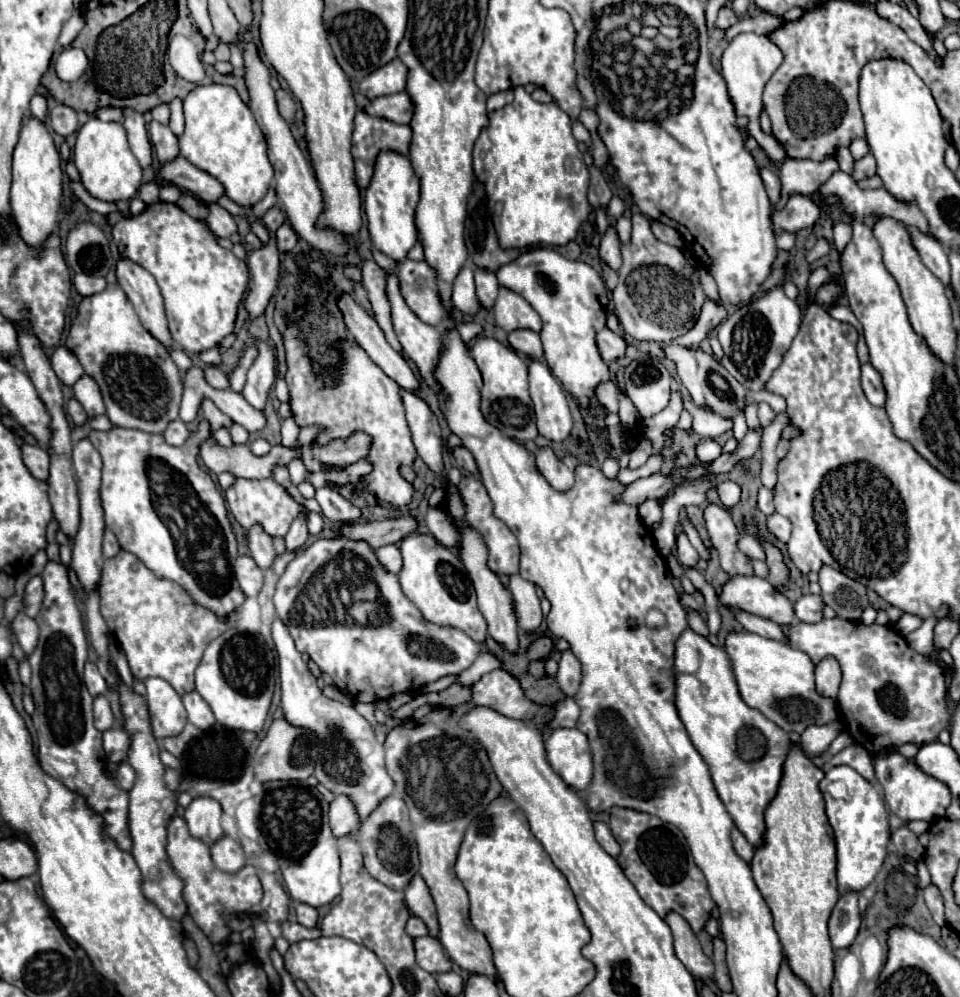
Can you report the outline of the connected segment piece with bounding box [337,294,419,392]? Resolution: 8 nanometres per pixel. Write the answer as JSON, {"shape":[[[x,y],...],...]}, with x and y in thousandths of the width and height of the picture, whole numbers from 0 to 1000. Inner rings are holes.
{"shape":[[[355,295],[355,297],[351,299],[351,307],[353,307],[355,315],[357,315],[357,321],[359,321],[364,339],[368,339],[368,341],[384,355],[384,359],[386,359],[405,379],[409,379],[418,389],[432,393],[432,391],[436,389],[436,381],[432,379],[432,375],[430,375],[430,371],[426,369],[426,365],[422,363],[422,359],[420,359],[416,353],[411,353],[411,351],[403,345],[403,341],[401,341],[401,337],[399,337],[399,331],[391,325],[391,321],[389,321],[364,295]]]}

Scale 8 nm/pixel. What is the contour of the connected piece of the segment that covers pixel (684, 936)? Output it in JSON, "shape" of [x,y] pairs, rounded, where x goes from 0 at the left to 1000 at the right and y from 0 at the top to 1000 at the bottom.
{"shape":[[[699,915],[693,925],[697,927],[703,941],[703,957],[714,967],[714,971],[728,983],[743,981],[743,963],[732,957],[732,951],[720,935],[718,927],[703,915]]]}

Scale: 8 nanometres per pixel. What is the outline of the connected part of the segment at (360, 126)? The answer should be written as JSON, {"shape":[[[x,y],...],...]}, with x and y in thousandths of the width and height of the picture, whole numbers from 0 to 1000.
{"shape":[[[374,110],[370,114],[370,130],[368,130],[368,144],[366,144],[366,156],[370,160],[370,183],[376,191],[380,191],[386,183],[389,171],[391,171],[391,160],[397,152],[409,150],[416,154],[424,154],[428,146],[428,126],[426,124],[411,124],[407,120],[399,120],[393,116],[382,114],[380,110]]]}

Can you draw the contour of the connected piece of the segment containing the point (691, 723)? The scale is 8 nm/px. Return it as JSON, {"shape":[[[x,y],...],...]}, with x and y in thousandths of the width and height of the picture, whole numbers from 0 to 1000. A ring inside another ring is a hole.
{"shape":[[[718,630],[703,646],[703,674],[703,706],[707,720],[714,726],[722,748],[736,764],[745,792],[766,828],[786,851],[791,851],[797,835],[795,816],[809,798],[816,766],[820,754],[824,752],[822,738],[816,734],[816,730],[803,726],[803,722],[799,722],[793,714],[778,710],[778,706],[770,702],[766,682],[761,682],[761,666],[757,666],[757,656]]]}

